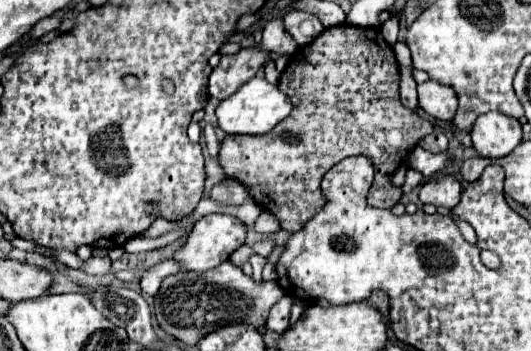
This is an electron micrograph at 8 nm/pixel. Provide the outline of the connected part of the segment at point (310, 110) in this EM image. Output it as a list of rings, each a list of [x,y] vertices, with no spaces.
[[[338,25],[326,29],[318,39],[300,47],[290,61],[292,65],[288,65],[288,69],[282,73],[278,87],[292,99],[292,115],[266,135],[226,135],[218,153],[218,161],[226,177],[242,181],[252,191],[258,207],[274,213],[282,229],[294,233],[324,207],[326,201],[320,193],[320,181],[326,171],[346,157],[364,155],[374,165],[374,183],[366,201],[372,207],[390,209],[402,197],[402,191],[390,181],[394,171],[406,163],[418,141],[434,131],[428,119],[422,119],[414,111],[402,107],[398,97],[398,63],[392,47],[374,27]]]

